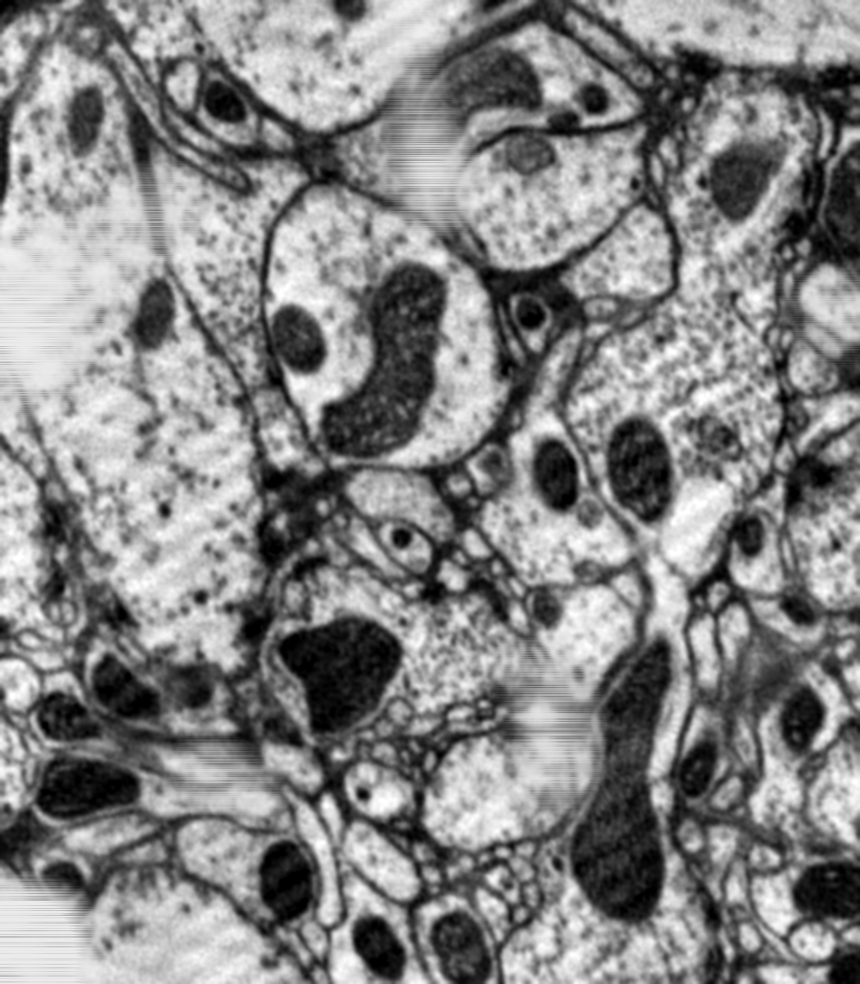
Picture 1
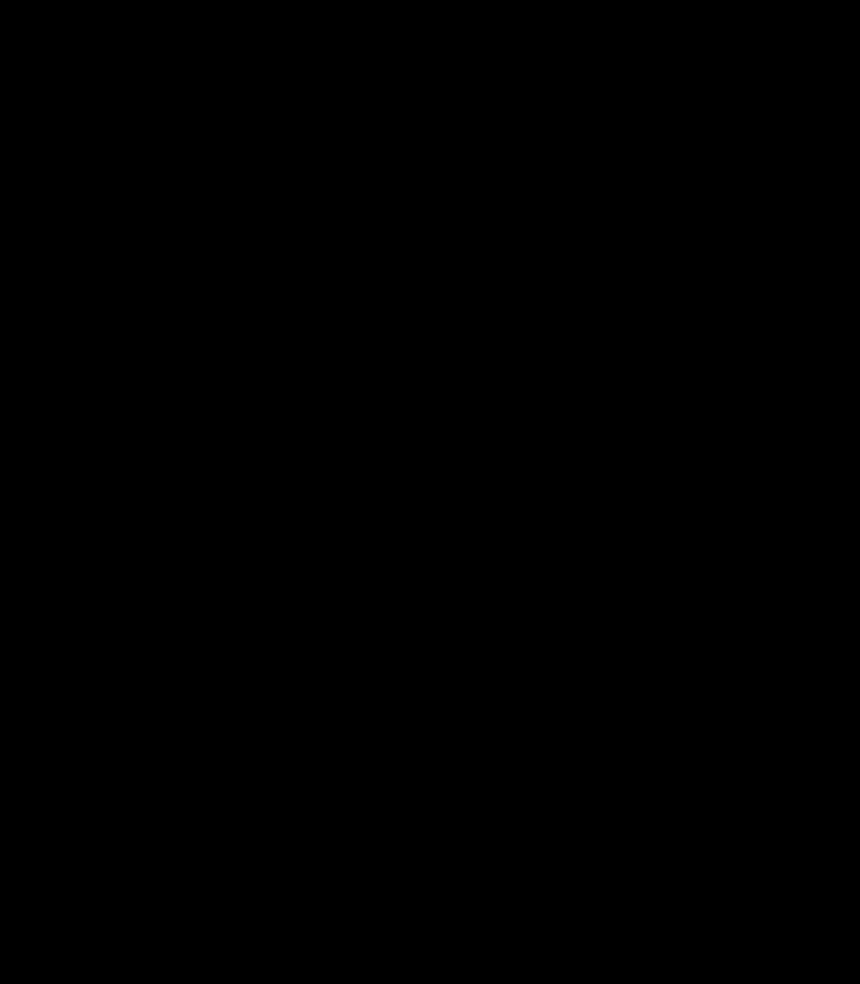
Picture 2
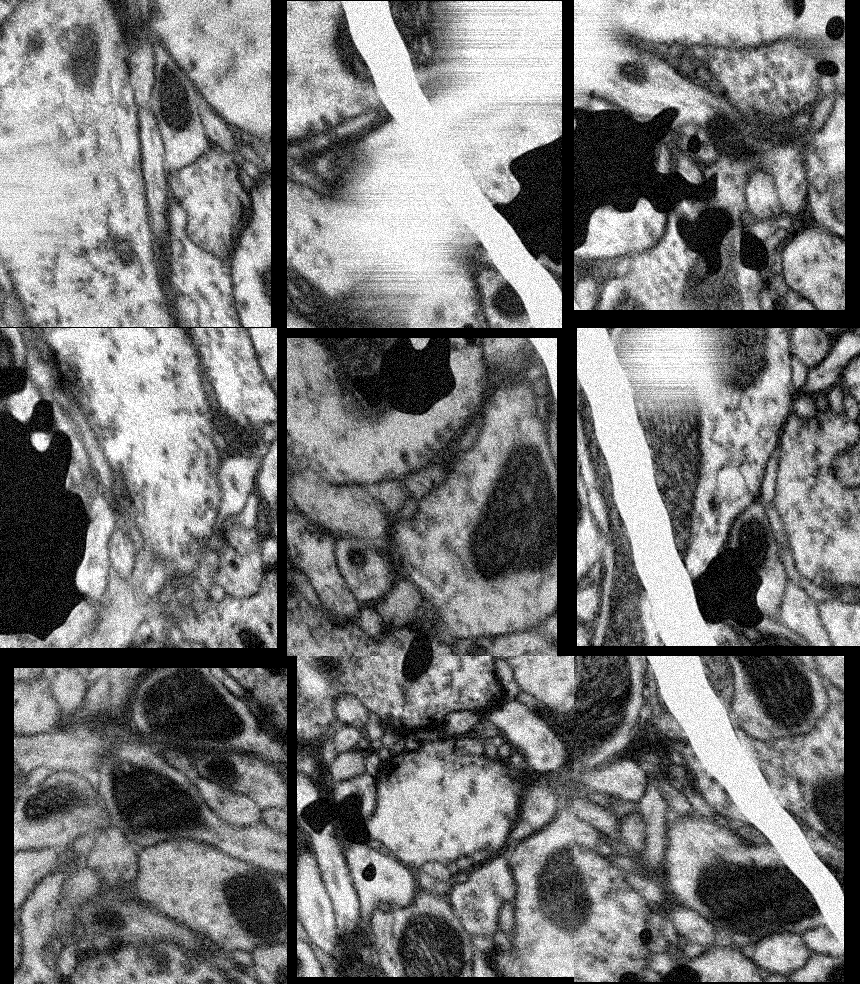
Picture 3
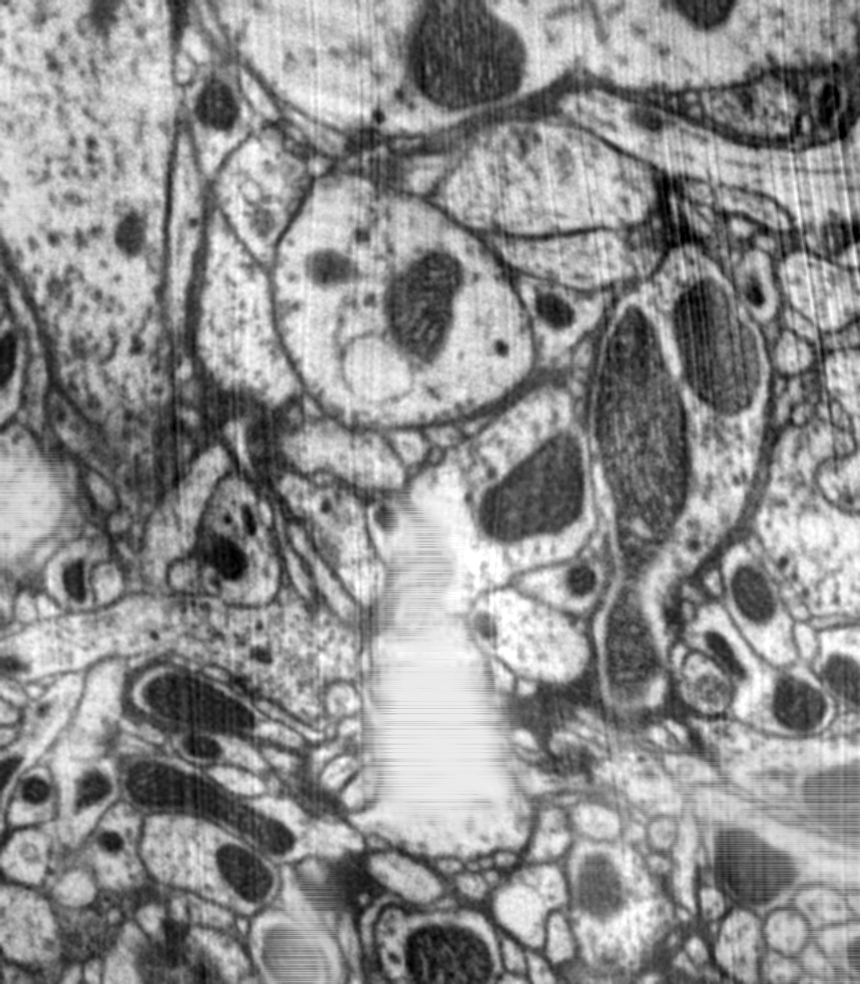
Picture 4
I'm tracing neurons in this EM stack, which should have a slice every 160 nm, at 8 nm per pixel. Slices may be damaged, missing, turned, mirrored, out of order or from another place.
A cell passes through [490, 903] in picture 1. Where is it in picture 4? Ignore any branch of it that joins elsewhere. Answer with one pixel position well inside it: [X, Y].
[520, 907]

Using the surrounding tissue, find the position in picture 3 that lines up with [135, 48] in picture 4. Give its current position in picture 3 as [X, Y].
[116, 74]

